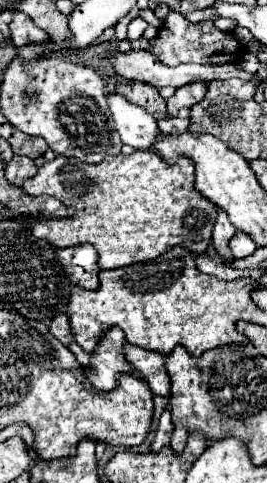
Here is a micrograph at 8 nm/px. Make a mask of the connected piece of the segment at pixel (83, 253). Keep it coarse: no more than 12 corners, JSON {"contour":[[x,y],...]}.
{"contour":[[93,246],[55,248],[73,284],[97,288],[99,266]]}

